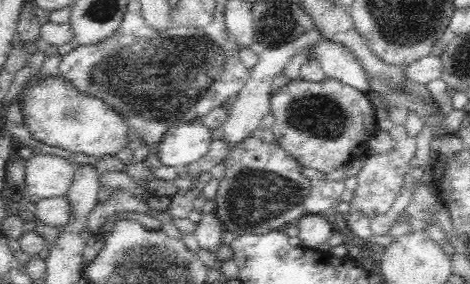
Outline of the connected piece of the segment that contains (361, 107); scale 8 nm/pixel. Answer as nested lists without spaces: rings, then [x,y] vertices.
[[[301,77],[291,80],[270,94],[270,113],[274,117],[270,128],[275,142],[301,166],[326,174],[361,158],[377,127],[366,93],[331,78],[317,83]]]

